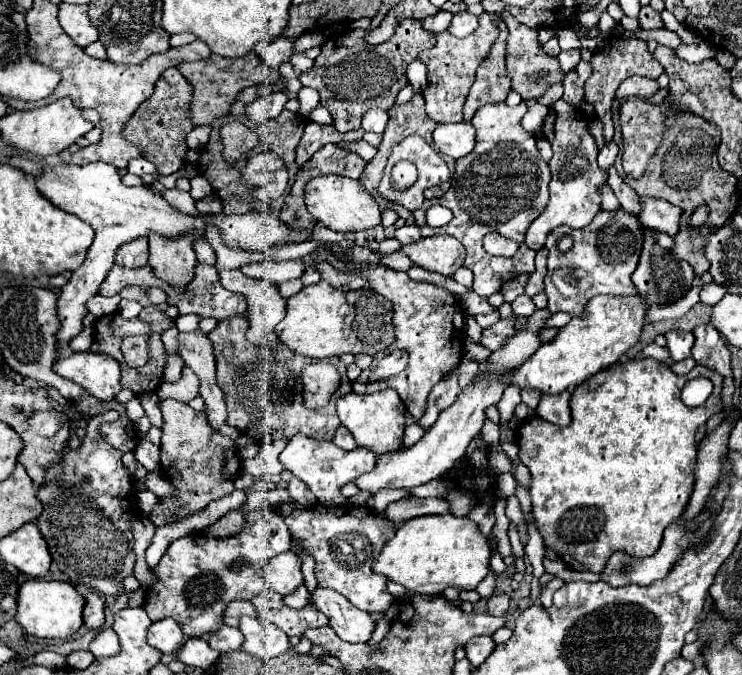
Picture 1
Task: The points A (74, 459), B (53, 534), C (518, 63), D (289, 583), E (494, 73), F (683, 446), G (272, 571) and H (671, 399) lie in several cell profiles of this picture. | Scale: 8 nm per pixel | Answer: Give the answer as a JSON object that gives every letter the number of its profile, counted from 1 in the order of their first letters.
{"A":1,"B":1,"C":2,"D":3,"E":4,"F":5,"G":3,"H":5}

